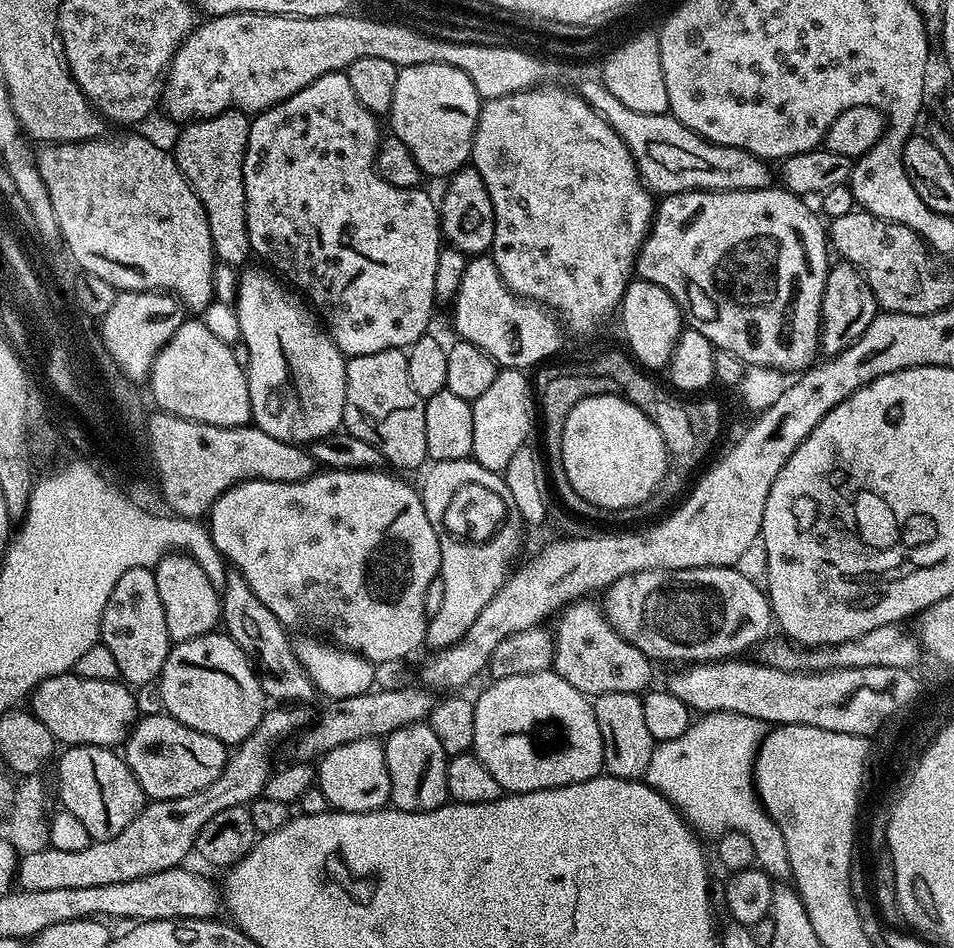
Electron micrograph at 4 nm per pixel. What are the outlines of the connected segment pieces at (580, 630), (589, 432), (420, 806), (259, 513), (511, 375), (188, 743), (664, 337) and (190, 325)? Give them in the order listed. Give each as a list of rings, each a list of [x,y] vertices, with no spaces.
[[[575,608],[565,611],[559,617],[560,625],[554,628],[554,671],[566,678],[574,690],[583,692],[589,698],[602,694],[643,693],[651,685],[648,683],[652,680],[653,661],[613,630],[612,623],[601,609],[599,612],[596,608]]]
[[[623,394],[588,396],[578,402],[578,406],[570,410],[570,418],[566,418],[560,440],[562,466],[566,470],[570,486],[574,486],[576,493],[586,498],[586,502],[590,502],[596,510],[605,508],[608,512],[619,514],[625,508],[637,508],[660,487],[664,474],[670,467],[668,451],[662,442],[658,426],[654,426],[654,422],[646,418],[642,409],[631,404]]]
[[[427,722],[394,730],[383,741],[383,745],[392,787],[391,807],[402,812],[429,812],[449,803],[446,770],[450,757],[442,750],[434,730]]]
[[[372,466],[358,469],[329,468],[313,472],[302,482],[247,480],[236,484],[217,498],[207,513],[206,524],[214,538],[214,546],[218,546],[225,561],[235,571],[240,572],[242,578],[246,578],[250,590],[254,590],[256,597],[262,601],[262,606],[266,606],[266,610],[270,610],[270,614],[274,614],[274,618],[278,618],[285,629],[304,628],[300,630],[323,634],[331,643],[372,661],[373,665],[381,666],[380,664],[388,664],[391,660],[400,660],[403,656],[410,655],[416,647],[424,644],[424,635],[429,621],[429,617],[424,614],[426,586],[430,586],[430,582],[437,580],[440,575],[440,547],[438,534],[434,534],[434,526],[430,526],[430,518],[426,518],[426,510],[417,485],[407,484],[400,477],[403,475],[393,474],[391,471],[388,471],[389,473],[376,471],[380,470]]]
[[[500,368],[497,371],[494,383],[481,394],[477,400],[471,401],[474,414],[474,446],[471,459],[476,460],[486,470],[503,474],[506,466],[510,466],[510,458],[518,454],[518,450],[529,443],[528,435],[532,432],[532,416],[534,420],[534,388],[528,385],[528,380],[519,368]]]
[[[141,715],[122,745],[123,758],[138,786],[142,786],[149,801],[186,798],[186,794],[206,790],[222,774],[229,749],[218,738],[210,738],[210,734],[202,734],[170,715],[159,715]]]
[[[633,279],[620,302],[619,316],[620,324],[624,327],[624,340],[628,343],[627,351],[636,363],[645,370],[663,369],[669,363],[682,331],[682,313],[672,295],[654,282]]]
[[[188,318],[180,329],[166,342],[166,346],[154,358],[150,373],[152,396],[156,399],[157,409],[181,416],[187,420],[196,420],[199,424],[209,424],[219,428],[242,428],[249,423],[250,416],[246,405],[250,398],[248,373],[245,365],[236,361],[236,356],[207,328],[199,324],[199,319]]]

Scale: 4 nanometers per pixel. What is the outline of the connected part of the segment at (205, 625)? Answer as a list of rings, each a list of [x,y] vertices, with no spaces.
[[[170,552],[157,562],[154,571],[158,582],[158,598],[162,598],[166,614],[169,641],[189,640],[217,631],[222,620],[221,593],[212,585],[210,578],[206,578],[206,570],[202,570],[194,558],[185,556],[183,552]]]

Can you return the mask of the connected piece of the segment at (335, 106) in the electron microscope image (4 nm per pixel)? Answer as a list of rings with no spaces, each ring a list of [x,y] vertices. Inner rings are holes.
[[[347,71],[331,72],[310,82],[302,90],[283,100],[281,104],[273,104],[272,107],[255,113],[254,119],[248,126],[248,145],[244,151],[246,222],[253,253],[257,257],[260,255],[265,260],[263,263],[273,273],[279,274],[297,293],[306,297],[307,303],[322,321],[328,337],[333,340],[336,349],[345,358],[378,354],[382,350],[395,348],[407,350],[429,331],[428,323],[432,320],[432,307],[437,307],[438,304],[434,294],[434,269],[438,267],[442,233],[437,201],[431,200],[423,192],[423,187],[399,188],[380,177],[380,173],[376,171],[376,151],[380,148],[382,133],[380,133],[380,124],[376,120],[379,120],[377,113],[366,110],[366,106],[358,102],[358,94],[354,94],[354,90],[350,87]]]

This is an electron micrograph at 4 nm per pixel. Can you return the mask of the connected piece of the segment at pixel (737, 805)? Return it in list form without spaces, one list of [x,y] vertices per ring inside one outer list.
[[[709,712],[701,715],[699,718],[693,719],[689,724],[686,734],[682,734],[682,738],[670,738],[670,742],[657,743],[656,749],[650,754],[650,766],[646,766],[643,779],[654,790],[658,790],[671,804],[678,809],[680,815],[684,818],[684,823],[692,829],[693,832],[701,837],[712,836],[711,838],[719,838],[725,836],[727,832],[741,832],[746,834],[746,838],[750,838],[750,843],[754,846],[754,854],[756,855],[756,864],[764,872],[768,873],[776,882],[788,882],[792,879],[792,870],[790,868],[790,854],[786,851],[786,838],[782,838],[782,830],[778,830],[778,826],[768,816],[768,812],[761,808],[760,801],[756,794],[756,786],[752,779],[752,768],[756,764],[756,755],[760,749],[760,744],[770,731],[769,725],[758,718],[750,718],[746,714],[734,714],[733,712]]]

